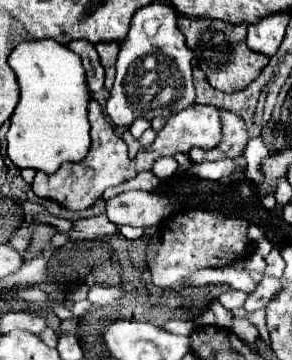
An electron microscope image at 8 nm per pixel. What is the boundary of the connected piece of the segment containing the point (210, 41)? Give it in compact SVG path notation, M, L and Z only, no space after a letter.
M179 16L177 26L183 32L189 50L195 54L199 68L205 72L209 78L209 84L215 86L217 90L223 92L233 92L245 88L251 80L257 78L263 66L267 66L269 58L265 54L257 54L247 48L245 36L247 36L247 24L229 24L221 20L211 20L211 18L189 18L189 16Z

